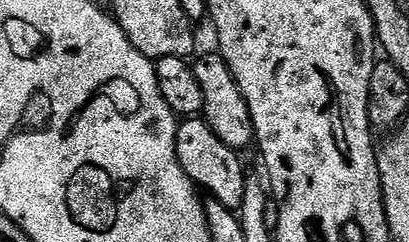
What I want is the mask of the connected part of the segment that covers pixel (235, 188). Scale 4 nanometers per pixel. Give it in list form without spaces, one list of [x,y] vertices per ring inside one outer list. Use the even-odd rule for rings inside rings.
[[[189,117],[177,128],[175,137],[175,153],[179,157],[179,165],[185,171],[185,175],[208,198],[219,201],[219,205],[227,205],[227,209],[240,212],[243,205],[243,189],[247,178],[247,170],[241,164],[242,156],[233,151],[207,125],[204,118]]]

